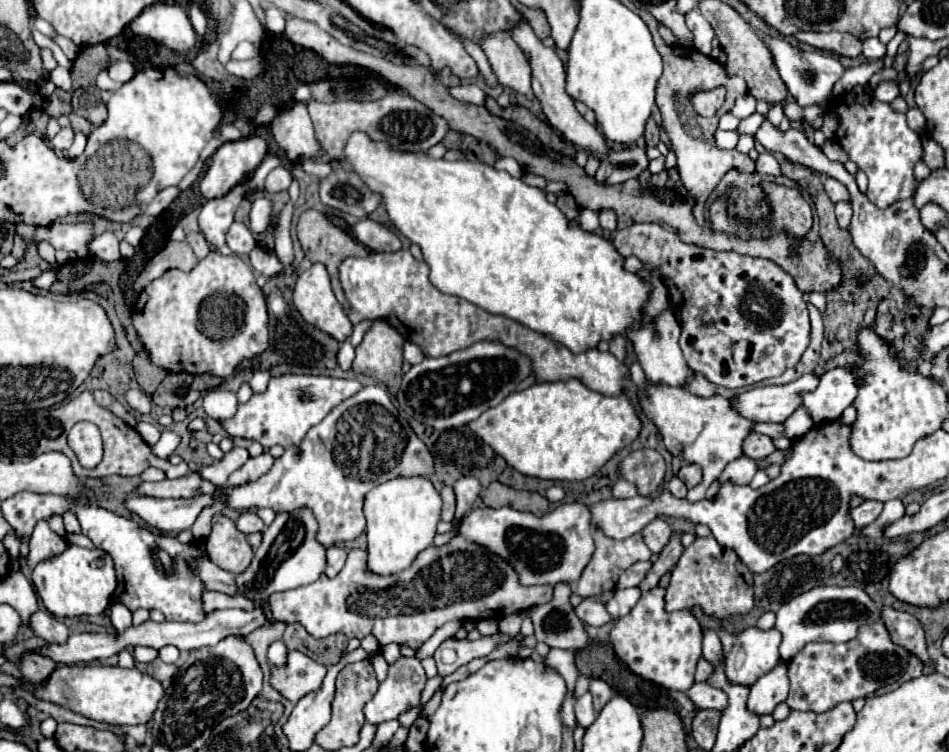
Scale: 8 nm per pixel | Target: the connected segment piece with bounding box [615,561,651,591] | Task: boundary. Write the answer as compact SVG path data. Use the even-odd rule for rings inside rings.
M651 561L633 563L633 565L621 575L621 579L619 579L615 591L617 591L617 589L623 589L623 587L635 587L635 585L639 585L639 583L647 577L649 571L651 571Z

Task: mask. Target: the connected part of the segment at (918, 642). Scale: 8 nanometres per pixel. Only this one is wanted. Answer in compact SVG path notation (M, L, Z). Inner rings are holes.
M883 607L883 623L889 629L891 637L895 639L895 643L905 647L909 653L917 655L923 663L929 663L929 655L925 647L925 633L923 633L921 623L913 615L891 609L891 607Z

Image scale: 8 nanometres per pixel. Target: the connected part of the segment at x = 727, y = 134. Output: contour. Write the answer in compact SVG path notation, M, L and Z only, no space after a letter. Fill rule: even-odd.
M717 131L715 133L715 141L719 143L719 147L723 147L723 149L733 149L735 145L737 145L737 141L739 141L739 133L737 131Z

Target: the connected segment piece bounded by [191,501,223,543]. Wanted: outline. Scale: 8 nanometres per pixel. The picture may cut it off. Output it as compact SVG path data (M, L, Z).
M217 501L215 505L205 507L205 509L201 511L201 515L197 517L197 521L195 521L193 527L191 527L191 533L193 533L193 537L195 537L197 543L203 543L203 541L209 537L209 533L211 533L211 519L213 519L213 515L219 513L221 509L223 509L223 503Z

